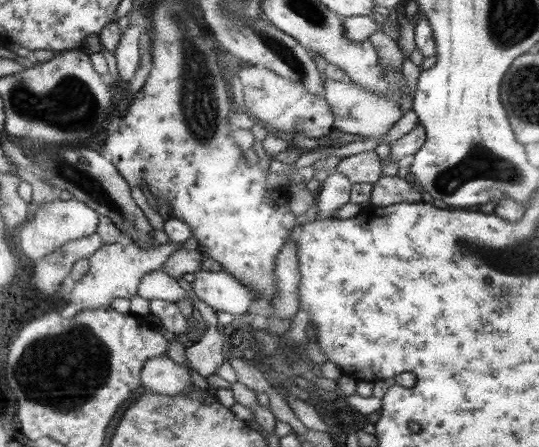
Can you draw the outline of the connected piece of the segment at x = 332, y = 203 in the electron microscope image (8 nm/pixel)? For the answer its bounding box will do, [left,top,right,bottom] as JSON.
[316,171,351,218]

